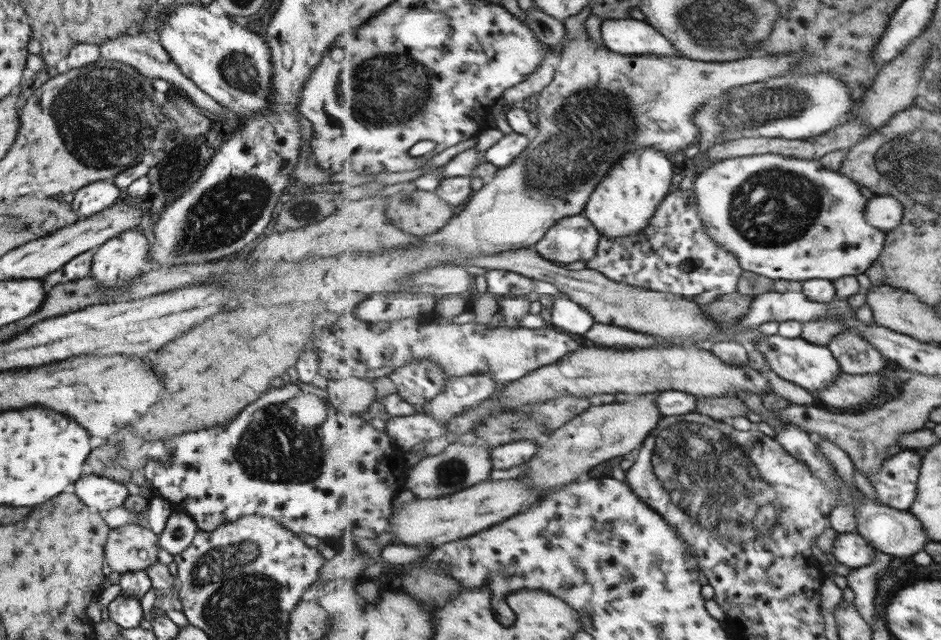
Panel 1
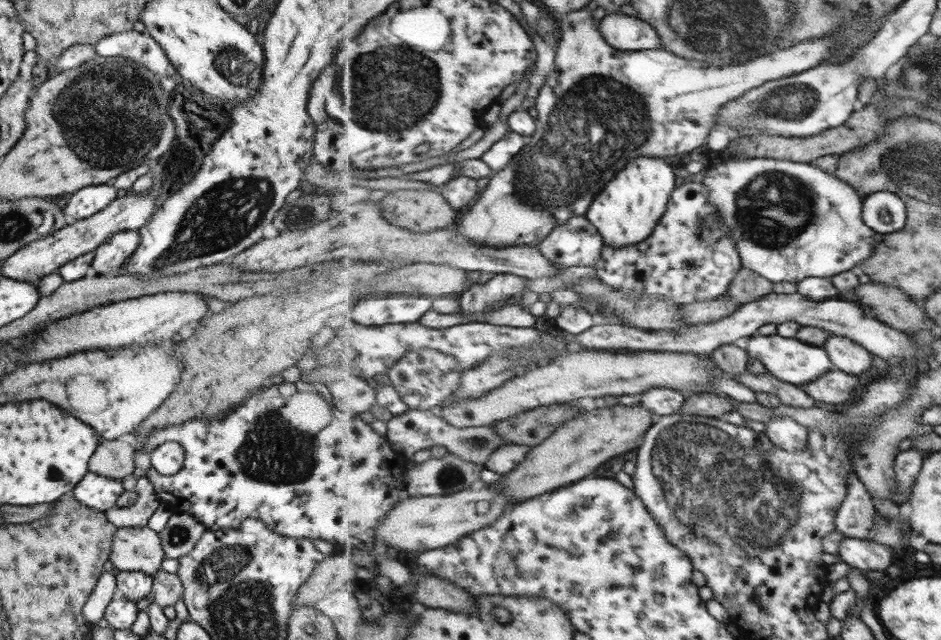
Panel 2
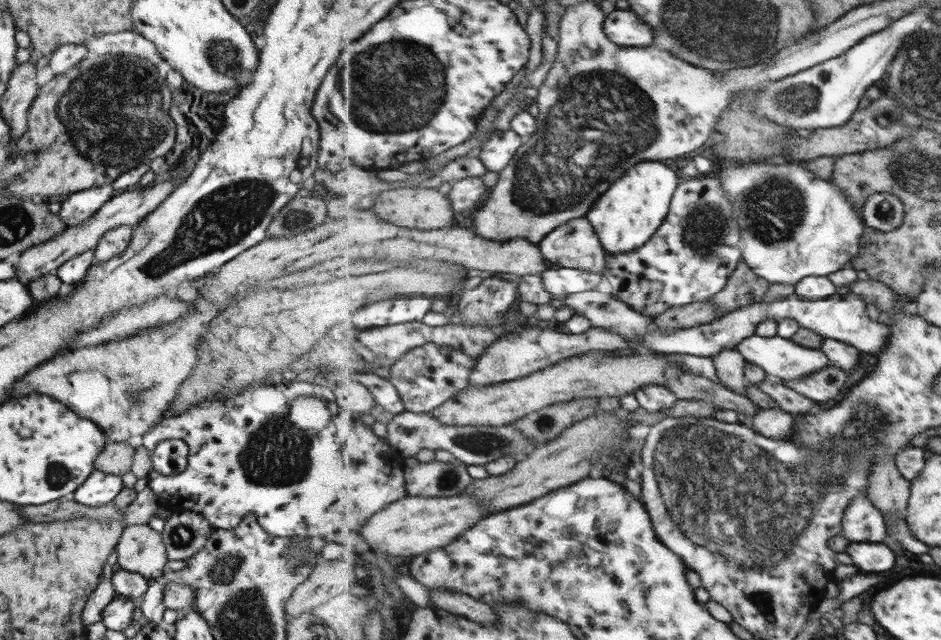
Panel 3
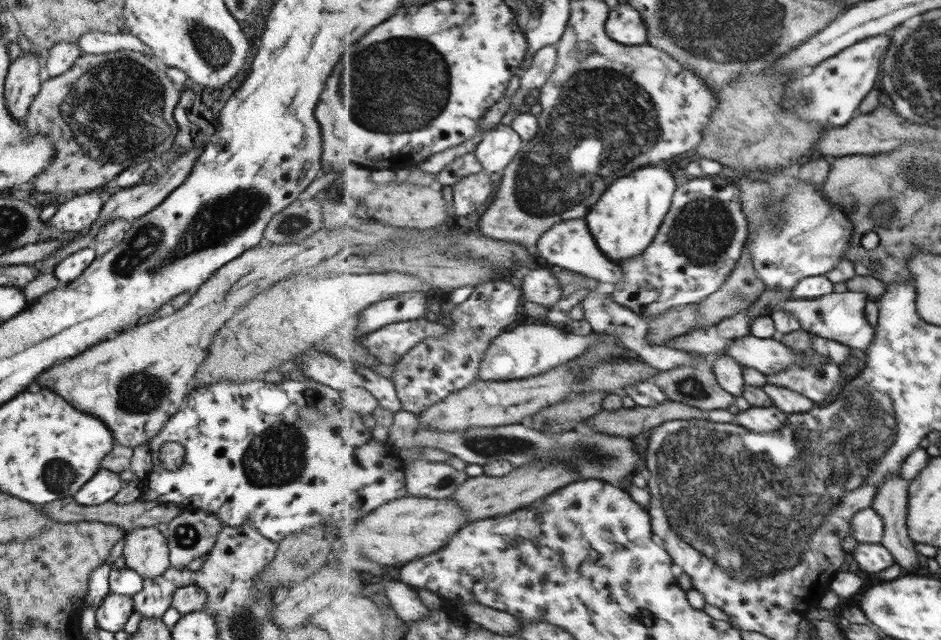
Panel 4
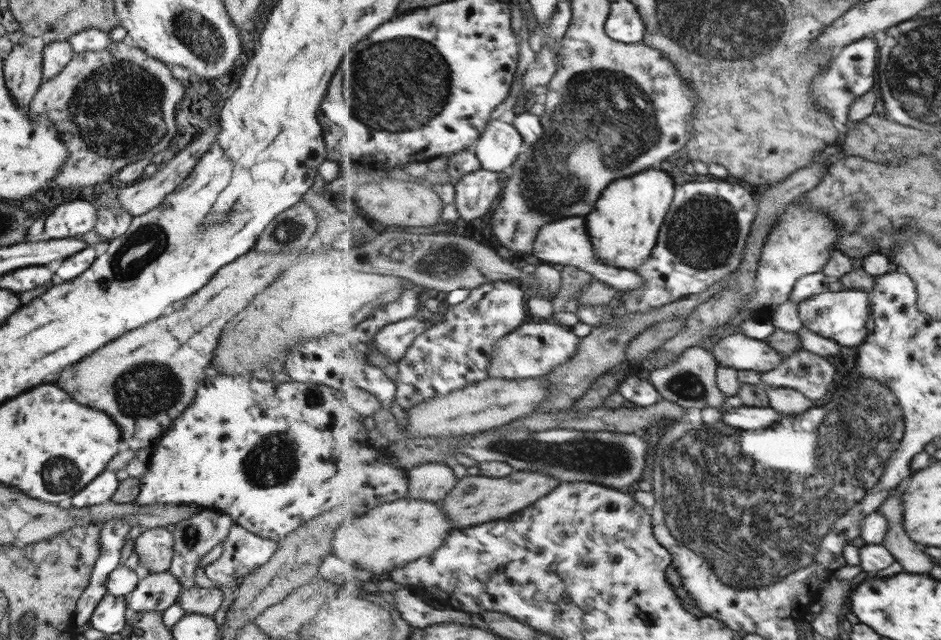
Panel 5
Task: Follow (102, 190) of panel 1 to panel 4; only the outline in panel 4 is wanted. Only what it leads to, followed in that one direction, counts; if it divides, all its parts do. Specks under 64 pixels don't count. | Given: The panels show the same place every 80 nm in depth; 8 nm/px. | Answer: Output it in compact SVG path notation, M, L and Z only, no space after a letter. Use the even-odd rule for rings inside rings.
M102 188L67 196L57 203L57 209L46 224L63 232L85 230L96 219L101 208Z

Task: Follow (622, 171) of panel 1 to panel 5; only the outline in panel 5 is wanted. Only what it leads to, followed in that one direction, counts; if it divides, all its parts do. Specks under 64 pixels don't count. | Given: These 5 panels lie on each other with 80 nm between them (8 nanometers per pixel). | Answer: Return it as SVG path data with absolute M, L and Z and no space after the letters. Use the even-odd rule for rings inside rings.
M645 170L629 178L619 178L601 194L596 208L585 216L598 257L608 265L636 270L654 252L667 213L674 204L677 185L663 170Z

